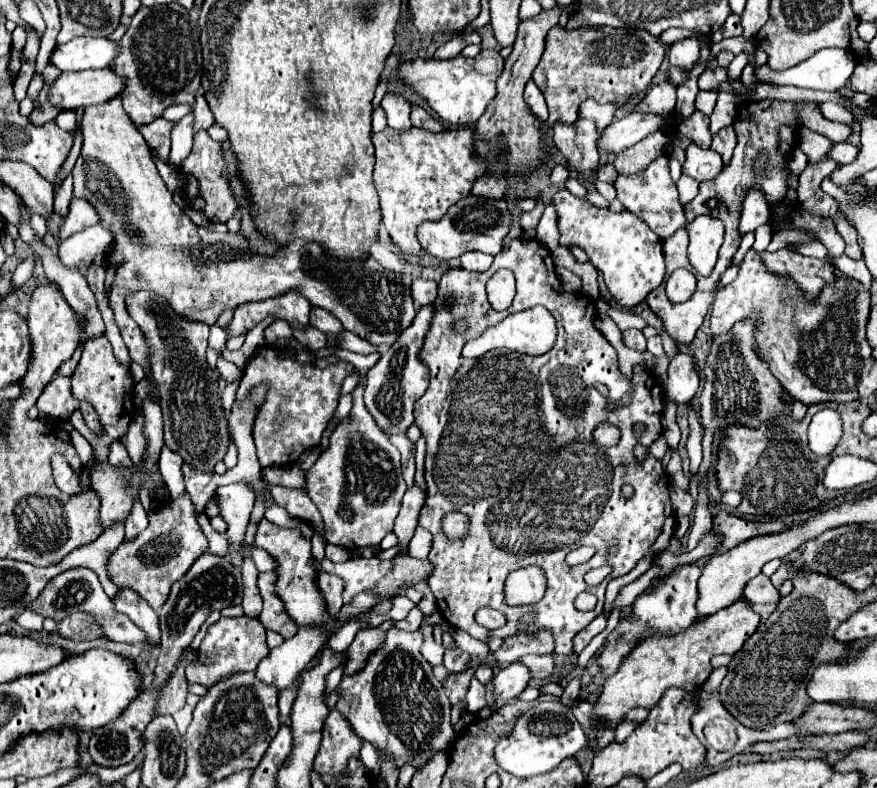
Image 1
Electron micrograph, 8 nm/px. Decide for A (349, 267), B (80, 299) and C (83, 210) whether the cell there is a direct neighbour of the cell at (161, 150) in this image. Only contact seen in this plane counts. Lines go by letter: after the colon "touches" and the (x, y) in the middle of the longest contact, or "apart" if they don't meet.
A: touches (143, 137)
B: apart
C: apart

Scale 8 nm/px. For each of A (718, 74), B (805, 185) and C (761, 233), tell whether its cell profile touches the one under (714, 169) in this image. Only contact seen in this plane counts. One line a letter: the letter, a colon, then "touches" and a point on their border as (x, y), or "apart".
A: apart
B: apart
C: apart

